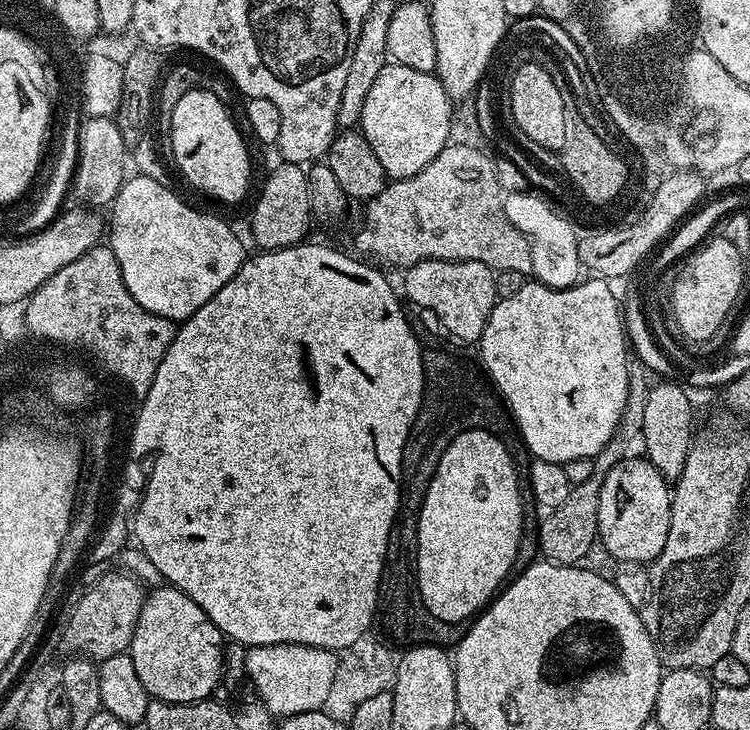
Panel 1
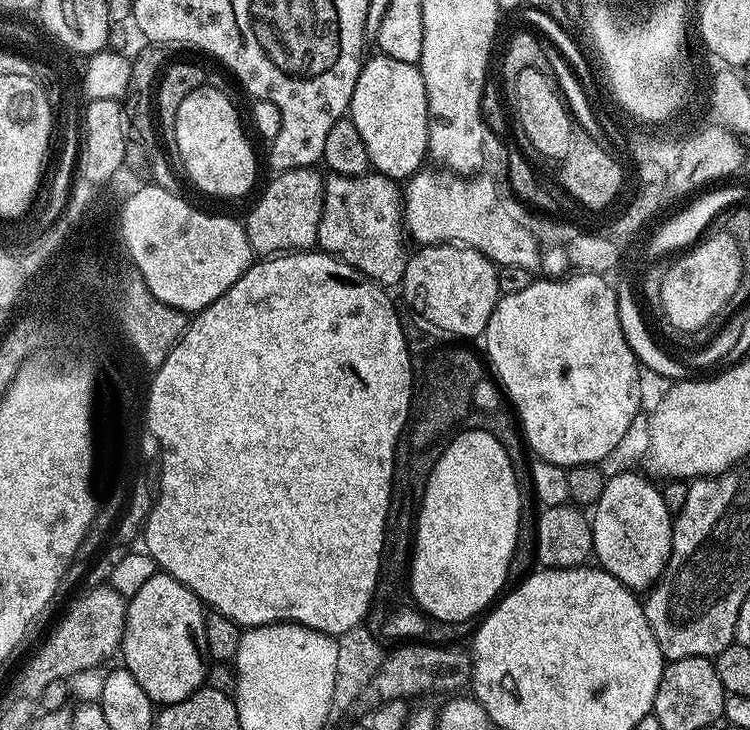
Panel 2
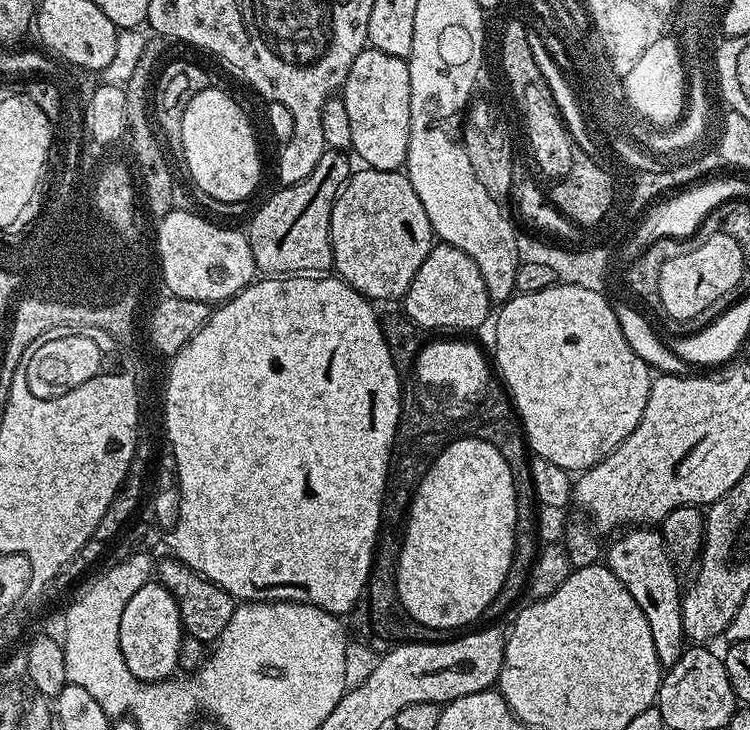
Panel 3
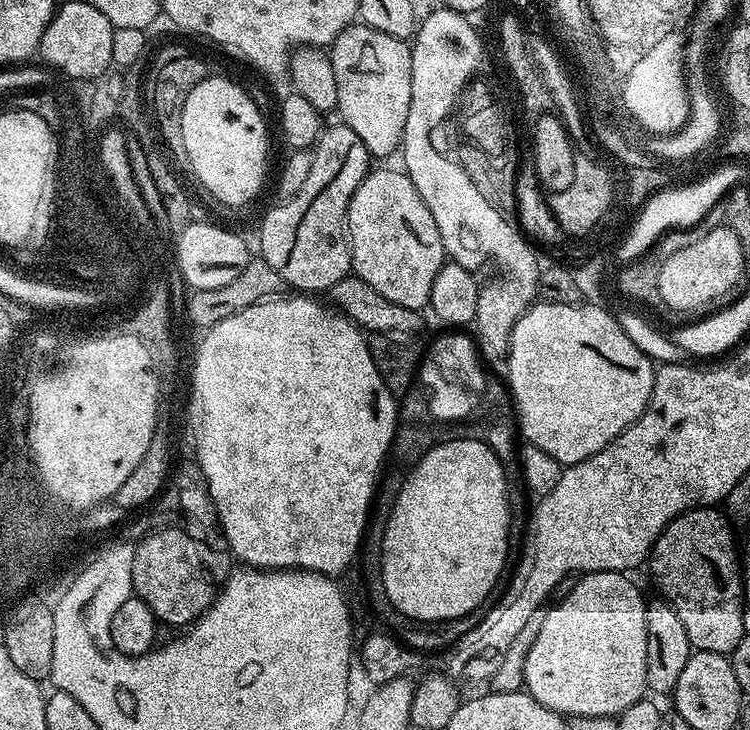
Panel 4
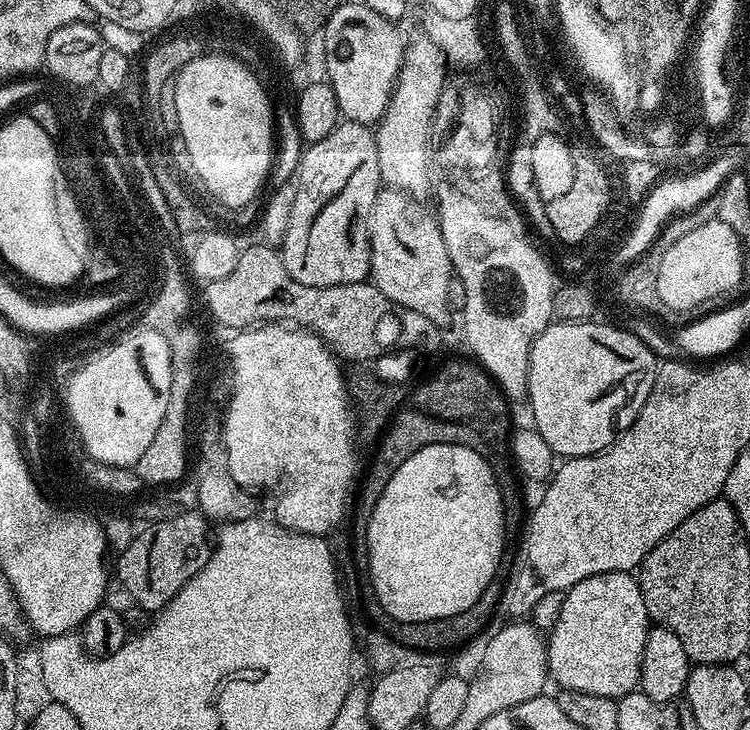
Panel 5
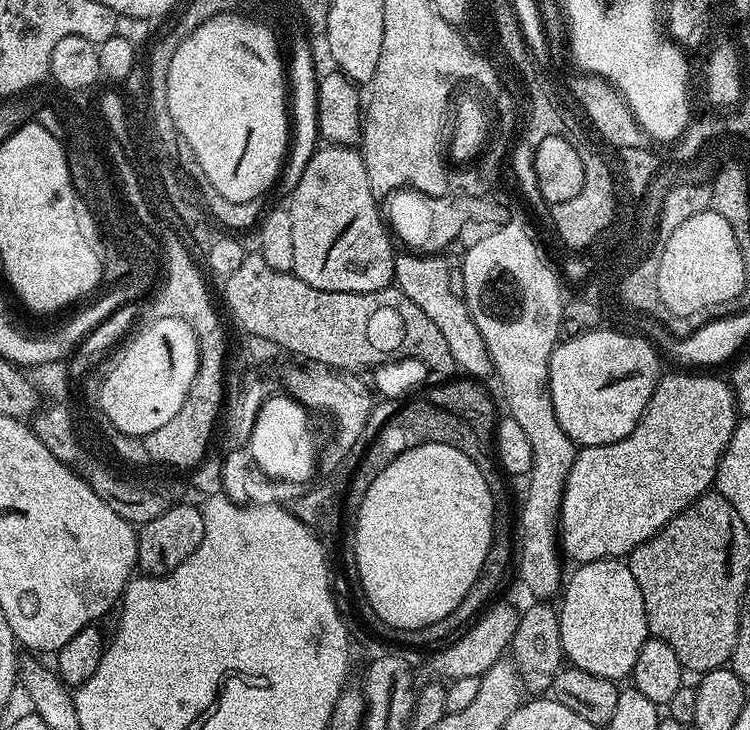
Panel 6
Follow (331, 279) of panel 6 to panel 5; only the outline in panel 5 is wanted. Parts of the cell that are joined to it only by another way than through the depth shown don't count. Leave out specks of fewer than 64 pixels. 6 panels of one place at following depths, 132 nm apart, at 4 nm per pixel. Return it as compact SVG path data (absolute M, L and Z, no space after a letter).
M344 120L337 124L322 142L314 142L303 149L299 171L294 177L296 197L294 210L290 210L290 226L284 231L284 241L278 251L290 278L302 286L342 286L363 284L369 279L370 242L368 241L368 211L374 198L382 190L378 164L378 146L375 131L367 124Z

